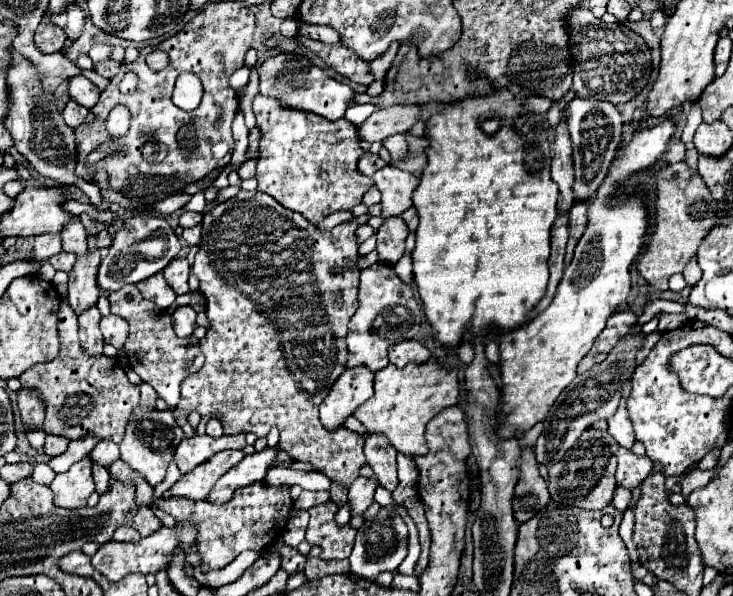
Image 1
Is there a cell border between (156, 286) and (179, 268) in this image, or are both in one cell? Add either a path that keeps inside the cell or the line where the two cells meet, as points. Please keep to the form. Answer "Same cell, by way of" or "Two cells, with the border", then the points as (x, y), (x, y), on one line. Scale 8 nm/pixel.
Two cells, with the border (161, 272), (164, 275), (166, 282), (170, 285), (170, 288), (172, 288), (172, 290), (174, 290), (174, 292), (177, 295)

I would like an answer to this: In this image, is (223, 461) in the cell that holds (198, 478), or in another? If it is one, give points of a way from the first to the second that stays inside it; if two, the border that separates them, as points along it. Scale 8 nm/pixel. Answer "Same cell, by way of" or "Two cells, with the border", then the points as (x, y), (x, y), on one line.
Same cell, by way of (209, 469)

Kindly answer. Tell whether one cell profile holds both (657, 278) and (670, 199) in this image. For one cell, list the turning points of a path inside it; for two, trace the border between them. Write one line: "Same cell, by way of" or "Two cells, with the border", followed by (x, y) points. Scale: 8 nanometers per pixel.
Same cell, by way of (658, 239)

